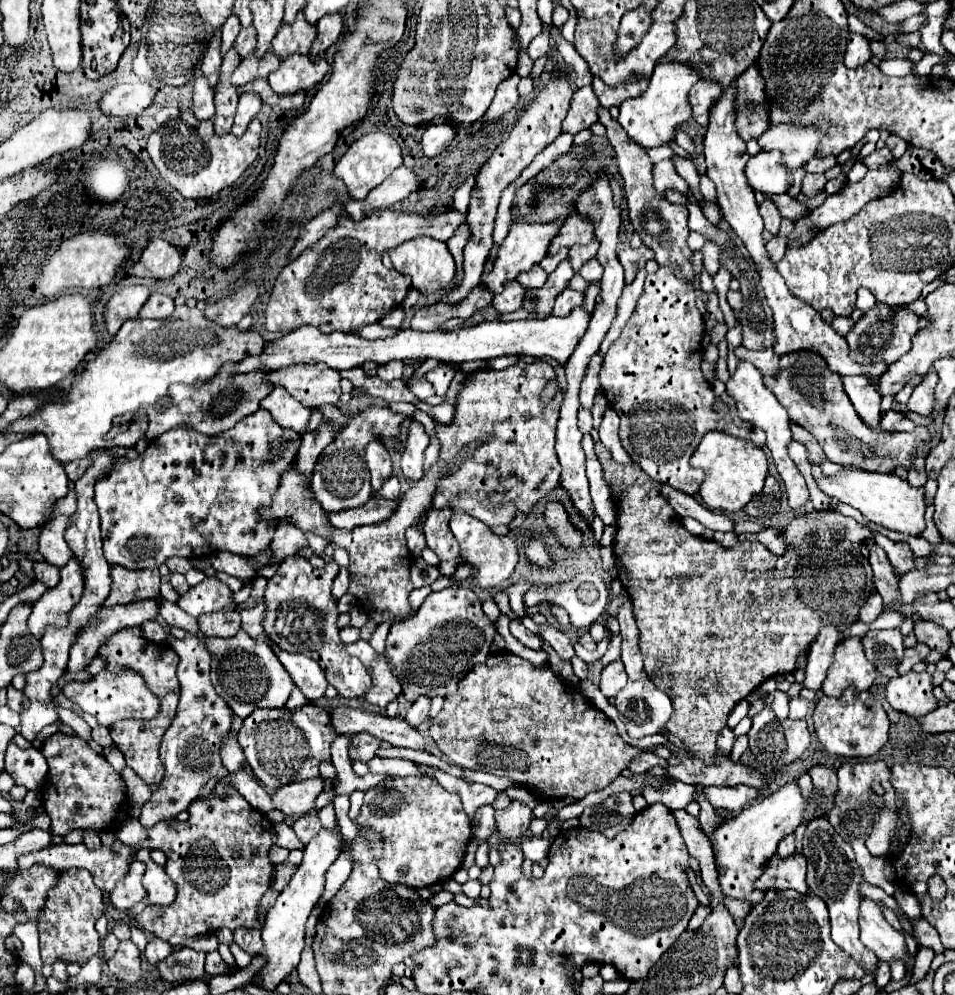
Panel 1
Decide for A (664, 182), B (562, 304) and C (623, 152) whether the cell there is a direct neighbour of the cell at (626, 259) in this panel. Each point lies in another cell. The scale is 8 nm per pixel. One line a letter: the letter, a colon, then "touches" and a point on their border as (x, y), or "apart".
A: apart
B: apart
C: touches (650, 248)

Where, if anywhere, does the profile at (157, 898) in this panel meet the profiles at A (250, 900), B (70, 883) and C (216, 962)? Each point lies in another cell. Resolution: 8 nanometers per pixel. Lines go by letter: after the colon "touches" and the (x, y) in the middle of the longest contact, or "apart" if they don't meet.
A: touches (175, 888)
B: apart
C: apart

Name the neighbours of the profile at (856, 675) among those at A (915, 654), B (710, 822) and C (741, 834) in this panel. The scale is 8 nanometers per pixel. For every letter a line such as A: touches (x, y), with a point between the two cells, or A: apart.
A: apart
B: apart
C: apart

